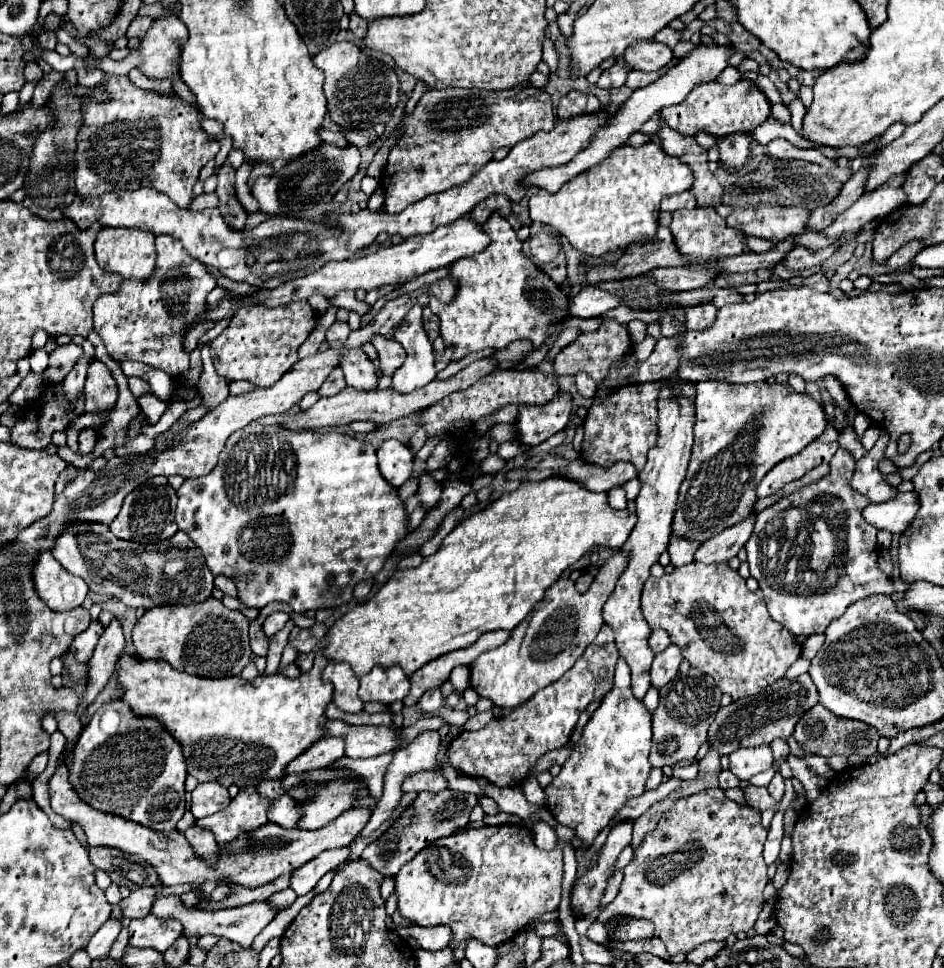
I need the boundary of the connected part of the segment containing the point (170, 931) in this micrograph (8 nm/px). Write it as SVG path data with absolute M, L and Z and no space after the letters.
M148 913L142 919L130 921L130 945L166 951L182 935L182 925L176 919L158 919Z

